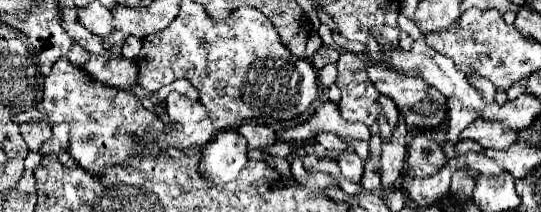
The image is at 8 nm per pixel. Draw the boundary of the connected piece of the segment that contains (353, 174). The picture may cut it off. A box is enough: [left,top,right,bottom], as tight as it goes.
[336,152,363,183]

